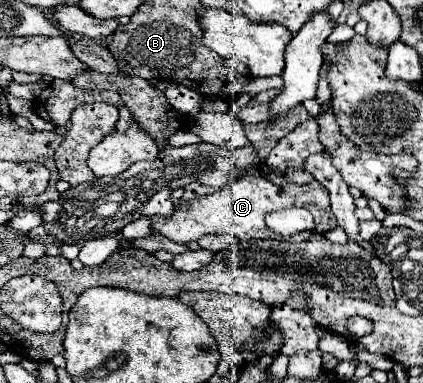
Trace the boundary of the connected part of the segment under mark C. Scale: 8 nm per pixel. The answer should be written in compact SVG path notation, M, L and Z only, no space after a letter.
M240 175L240 179L232 179L228 187L218 189L210 195L202 195L192 199L190 203L180 203L172 211L172 215L150 215L150 231L164 235L166 239L186 245L190 241L198 241L202 235L208 233L232 233L240 241L248 239L276 239L276 233L272 233L264 225L264 215L274 209L286 209L286 207L306 207L314 221L318 231L322 233L326 227L334 225L334 215L330 211L330 199L324 185L312 181L306 185L294 185L286 183L284 187L274 185L272 181L264 179L262 175Z

